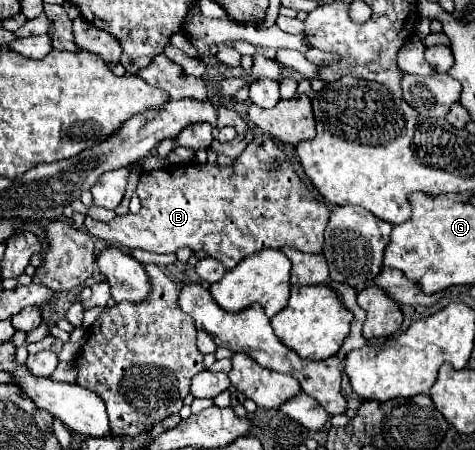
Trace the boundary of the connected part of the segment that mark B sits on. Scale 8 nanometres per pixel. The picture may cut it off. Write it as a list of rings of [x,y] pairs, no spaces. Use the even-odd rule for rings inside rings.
[[[259,132],[257,138],[243,150],[231,166],[219,164],[181,164],[167,166],[161,170],[141,174],[137,196],[141,198],[141,210],[137,214],[129,212],[125,216],[115,216],[111,222],[99,222],[85,218],[85,228],[89,234],[107,240],[117,248],[141,248],[155,254],[177,252],[183,246],[189,246],[193,252],[203,250],[211,258],[225,264],[227,270],[235,268],[245,256],[259,252],[261,248],[283,248],[291,246],[301,252],[317,254],[323,246],[323,230],[329,220],[329,206],[313,196],[309,186],[301,180],[291,154],[285,152],[273,138],[265,132]]]

